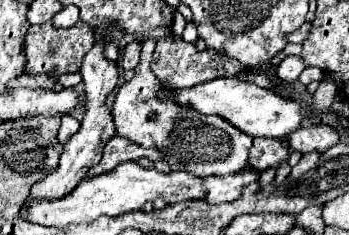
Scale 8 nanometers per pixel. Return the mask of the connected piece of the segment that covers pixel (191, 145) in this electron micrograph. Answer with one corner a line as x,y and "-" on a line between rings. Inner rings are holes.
153,39
142,43
141,60
135,68
135,76
119,90
123,94
113,106
117,134
145,148
157,146
165,154
165,162
171,166
171,170
185,170
193,176
225,176
243,170
247,166
249,148
253,144
253,138
249,134
233,128
219,116
197,116
197,112
185,112
185,108
177,108
173,100
145,100
141,92
157,92
157,78
150,68
155,46
156,41

